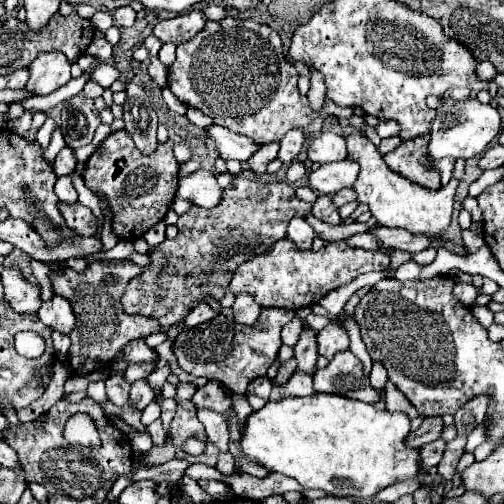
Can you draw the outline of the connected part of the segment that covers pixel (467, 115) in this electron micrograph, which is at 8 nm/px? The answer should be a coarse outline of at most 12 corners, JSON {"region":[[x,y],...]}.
{"region":[[492,104],[434,118],[428,154],[470,160],[502,130]]}

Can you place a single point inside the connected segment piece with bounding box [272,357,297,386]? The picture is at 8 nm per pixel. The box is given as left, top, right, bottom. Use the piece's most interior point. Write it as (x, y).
(287, 369)

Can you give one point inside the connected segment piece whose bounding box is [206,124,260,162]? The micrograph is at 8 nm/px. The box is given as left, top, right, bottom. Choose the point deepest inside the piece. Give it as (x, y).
(230, 145)

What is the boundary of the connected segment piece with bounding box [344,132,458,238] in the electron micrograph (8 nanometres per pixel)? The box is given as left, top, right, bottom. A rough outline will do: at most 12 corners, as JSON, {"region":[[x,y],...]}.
{"region":[[360,132],[358,202],[378,224],[444,238],[458,180],[426,190],[392,172]]}

